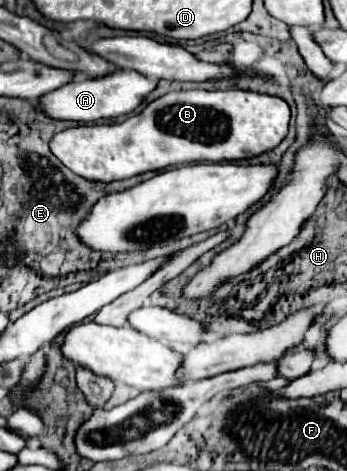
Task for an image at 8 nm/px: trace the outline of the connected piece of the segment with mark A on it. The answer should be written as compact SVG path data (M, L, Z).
M115 69L109 73L109 77L77 77L75 81L55 89L53 93L47 93L41 97L39 107L55 119L71 119L71 121L97 121L97 119L111 119L119 115L127 115L135 111L141 101L157 89L157 81L141 77L141 73Z

